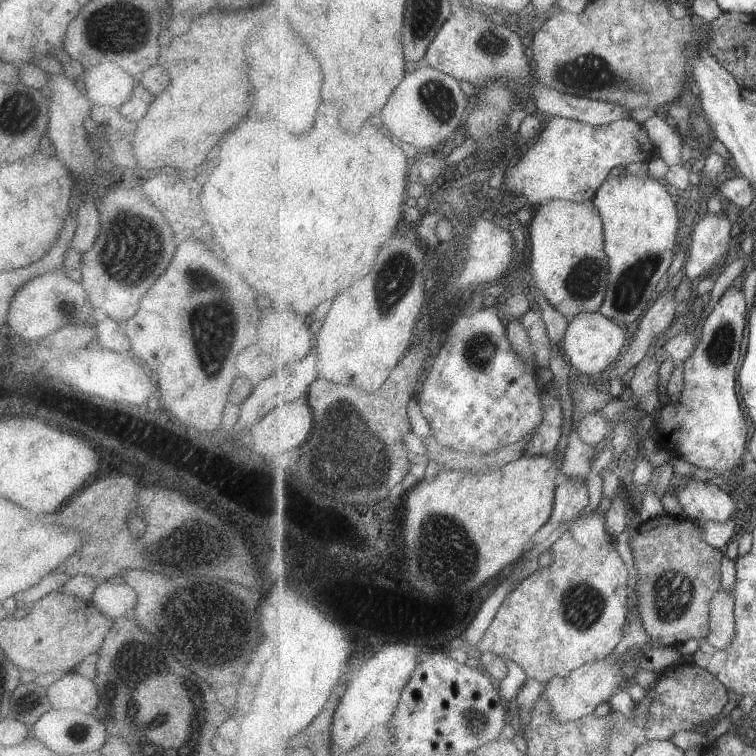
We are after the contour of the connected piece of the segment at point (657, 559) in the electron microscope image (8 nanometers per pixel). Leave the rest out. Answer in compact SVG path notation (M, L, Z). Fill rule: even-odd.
M666 513L642 523L630 533L628 542L638 572L635 586L637 614L653 645L676 648L687 640L703 642L707 639L710 634L710 613L713 602L722 588L724 550L706 542L699 528Z

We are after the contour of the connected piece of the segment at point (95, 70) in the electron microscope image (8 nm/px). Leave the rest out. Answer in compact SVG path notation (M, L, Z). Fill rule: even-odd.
M108 61L101 62L93 67L88 67L81 74L80 78L83 82L80 88L86 93L86 97L91 104L110 106L116 109L129 100L129 96L133 92L134 84L137 81L137 79L129 75L123 68Z

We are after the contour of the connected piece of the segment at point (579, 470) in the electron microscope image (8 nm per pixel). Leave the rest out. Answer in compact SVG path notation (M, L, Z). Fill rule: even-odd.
M576 428L572 429L568 444L564 450L564 463L561 468L562 476L579 475L585 479L586 474L591 470L594 453L599 453L596 447L582 442Z

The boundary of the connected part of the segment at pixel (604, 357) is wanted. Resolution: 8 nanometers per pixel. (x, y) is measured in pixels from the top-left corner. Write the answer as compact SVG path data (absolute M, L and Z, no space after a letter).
M599 311L597 313L579 314L569 324L562 355L566 358L571 369L579 372L579 374L601 378L623 356L629 342L628 334L625 334L625 332L626 330L622 324L605 317Z

